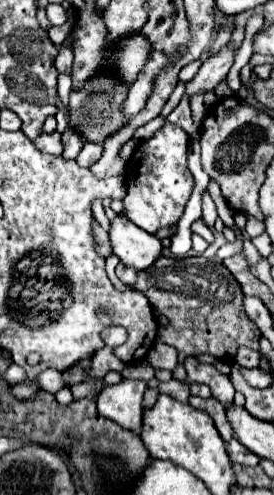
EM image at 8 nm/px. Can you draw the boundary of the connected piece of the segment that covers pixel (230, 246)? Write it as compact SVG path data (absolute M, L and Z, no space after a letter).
M236 231L236 243L226 243L224 247L218 249L216 255L220 259L226 259L226 257L236 255L236 253L242 253L242 235L240 235L240 231Z

